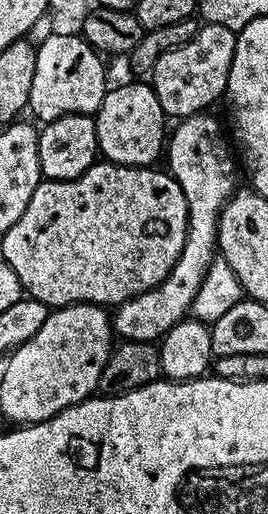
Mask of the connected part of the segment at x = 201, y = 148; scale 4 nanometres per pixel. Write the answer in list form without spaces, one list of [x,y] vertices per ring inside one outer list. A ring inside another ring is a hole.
[[[203,112],[201,114],[193,114],[191,118],[183,118],[177,123],[178,126],[169,131],[168,141],[164,147],[164,162],[168,167],[168,173],[176,180],[176,184],[180,184],[180,188],[184,192],[184,200],[188,200],[188,236],[186,237],[186,243],[184,244],[184,252],[180,252],[180,260],[176,260],[176,264],[172,268],[172,272],[168,272],[168,276],[162,281],[160,285],[156,288],[152,288],[148,292],[144,292],[140,296],[135,298],[129,298],[127,302],[122,302],[113,311],[112,314],[112,325],[114,328],[114,333],[123,342],[152,342],[157,343],[167,332],[174,327],[177,322],[181,322],[183,318],[187,317],[187,314],[191,311],[194,301],[196,300],[196,292],[200,292],[200,284],[204,284],[204,276],[208,272],[208,268],[214,261],[216,261],[216,251],[218,249],[218,221],[222,215],[222,209],[226,207],[226,201],[232,197],[234,191],[239,189],[240,182],[238,182],[238,170],[234,167],[234,158],[236,162],[236,154],[230,151],[231,139],[228,137],[226,139],[226,134],[222,131],[222,126],[213,118],[213,113]]]

